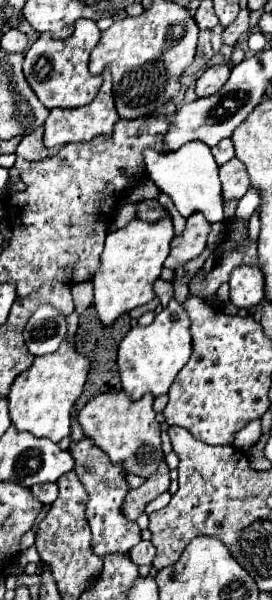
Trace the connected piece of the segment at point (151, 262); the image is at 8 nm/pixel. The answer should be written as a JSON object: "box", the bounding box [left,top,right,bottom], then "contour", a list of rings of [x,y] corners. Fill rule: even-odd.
{"box":[93,218,173,326],"contour":[[[161,218],[161,222],[149,224],[143,220],[133,220],[129,226],[107,234],[105,250],[101,254],[101,270],[93,278],[93,306],[103,326],[111,326],[121,314],[131,312],[155,298],[153,282],[159,278],[163,262],[169,254],[169,242],[173,238],[171,218]]]}

